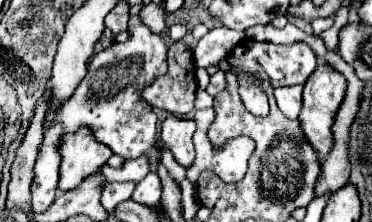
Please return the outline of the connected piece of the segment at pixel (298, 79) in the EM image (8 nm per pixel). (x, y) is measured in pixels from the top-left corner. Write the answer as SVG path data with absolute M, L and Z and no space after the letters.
M246 39L228 55L228 61L234 67L240 67L238 61L242 61L242 55L254 57L264 67L274 87L304 85L318 65L316 53L306 43L274 45Z

